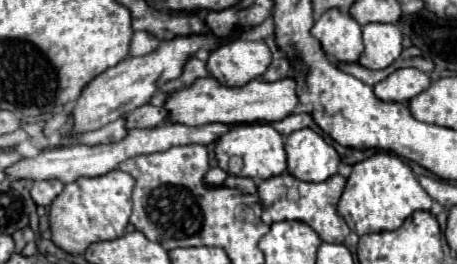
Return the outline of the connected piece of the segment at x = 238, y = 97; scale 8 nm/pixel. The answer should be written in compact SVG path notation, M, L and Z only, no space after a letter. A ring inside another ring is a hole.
M213 77L197 79L191 87L175 91L165 107L169 109L169 121L183 123L183 125L205 125L205 123L255 123L255 121L281 121L289 113L293 113L295 105L299 103L295 93L295 79L285 77L273 83L253 79L243 87L227 87L221 85Z

